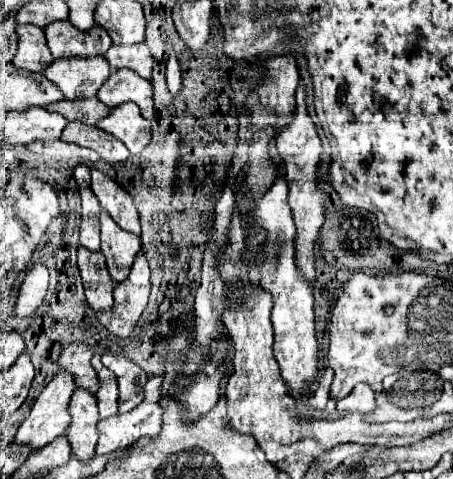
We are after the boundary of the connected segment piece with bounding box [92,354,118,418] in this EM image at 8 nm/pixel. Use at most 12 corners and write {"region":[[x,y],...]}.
{"region":[[100,354],[92,366],[100,378],[96,392],[100,418],[118,412],[118,384],[114,372],[106,370]]}

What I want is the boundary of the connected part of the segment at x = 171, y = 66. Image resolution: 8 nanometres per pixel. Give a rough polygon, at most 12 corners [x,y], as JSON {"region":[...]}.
{"region":[[174,54],[166,64],[168,90],[176,94],[182,84],[180,64]]}

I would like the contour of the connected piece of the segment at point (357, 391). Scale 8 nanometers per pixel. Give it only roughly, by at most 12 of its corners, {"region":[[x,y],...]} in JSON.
{"region":[[358,384],[338,400],[342,412],[372,412],[376,392]]}

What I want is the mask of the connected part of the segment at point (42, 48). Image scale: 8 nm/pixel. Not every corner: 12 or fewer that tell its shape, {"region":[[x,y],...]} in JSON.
{"region":[[18,24],[14,66],[42,72],[54,56],[44,30]]}

